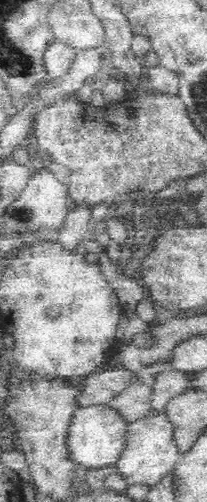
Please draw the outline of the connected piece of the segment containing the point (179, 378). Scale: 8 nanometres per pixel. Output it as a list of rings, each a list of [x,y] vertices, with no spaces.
[[[166,369],[156,374],[156,380],[152,384],[150,392],[150,409],[158,414],[165,411],[165,406],[174,396],[188,390],[190,374],[180,373],[173,369]]]

